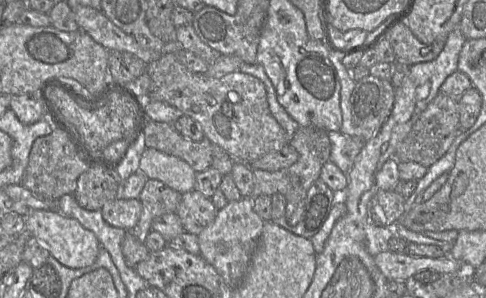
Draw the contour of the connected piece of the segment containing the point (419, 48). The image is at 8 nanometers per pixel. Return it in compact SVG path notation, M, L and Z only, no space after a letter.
M405 22L396 24L385 38L393 48L396 62L407 66L434 60L445 45L445 39L437 39L430 45L420 42Z

